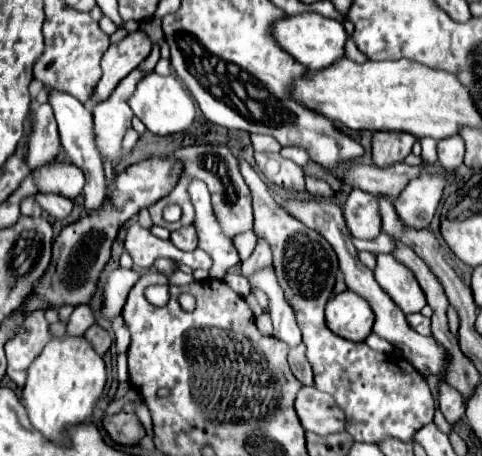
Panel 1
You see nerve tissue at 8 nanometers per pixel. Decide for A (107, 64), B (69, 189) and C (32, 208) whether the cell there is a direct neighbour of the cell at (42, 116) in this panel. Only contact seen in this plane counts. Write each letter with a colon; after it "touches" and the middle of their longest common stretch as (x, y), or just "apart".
A: apart
B: touches (42, 164)
C: apart

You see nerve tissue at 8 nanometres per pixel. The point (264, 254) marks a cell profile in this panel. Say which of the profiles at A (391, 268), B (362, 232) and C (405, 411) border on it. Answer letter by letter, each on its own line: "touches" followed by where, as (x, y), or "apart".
A: apart
B: apart
C: touches (269, 246)

